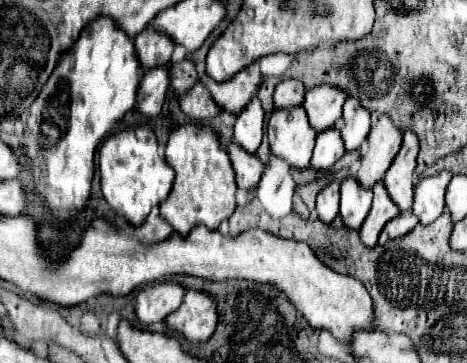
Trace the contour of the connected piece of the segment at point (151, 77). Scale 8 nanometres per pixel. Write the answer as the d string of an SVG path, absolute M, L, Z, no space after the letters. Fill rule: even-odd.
M157 67L157 71L147 71L141 79L137 91L135 109L145 117L157 117L161 113L165 93L169 89L169 67Z

